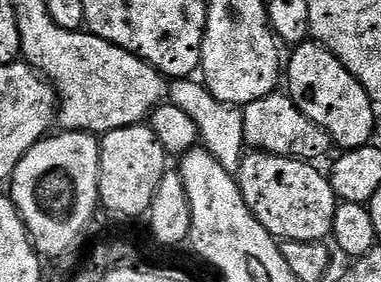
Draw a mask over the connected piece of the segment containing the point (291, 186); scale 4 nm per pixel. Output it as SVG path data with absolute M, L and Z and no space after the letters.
M259 152L245 153L240 161L238 181L242 196L258 224L280 242L324 242L331 235L338 199L329 175L312 166L315 165L308 160Z

